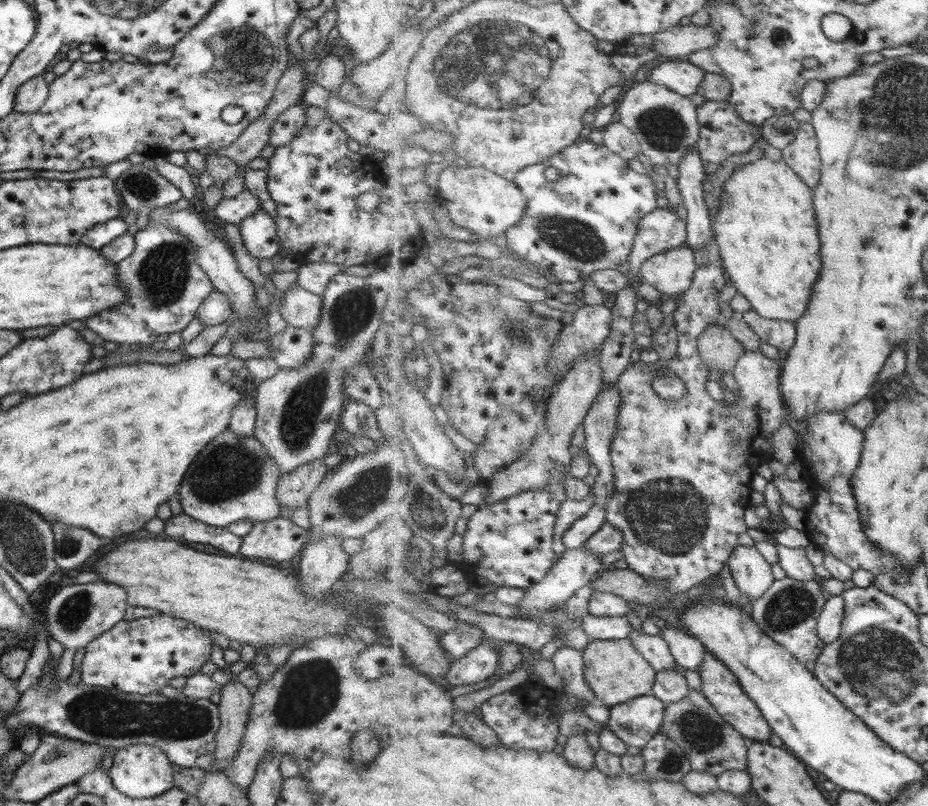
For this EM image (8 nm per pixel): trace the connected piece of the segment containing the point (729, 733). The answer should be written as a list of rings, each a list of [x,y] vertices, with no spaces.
[[[690,690],[687,698],[666,707],[664,731],[689,757],[692,770],[719,776],[729,770],[747,770],[749,766],[747,740],[709,702],[701,690]]]

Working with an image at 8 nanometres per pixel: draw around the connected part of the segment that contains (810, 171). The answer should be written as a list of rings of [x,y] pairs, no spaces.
[[[799,123],[794,139],[781,152],[782,160],[811,188],[820,185],[823,164],[813,123]]]

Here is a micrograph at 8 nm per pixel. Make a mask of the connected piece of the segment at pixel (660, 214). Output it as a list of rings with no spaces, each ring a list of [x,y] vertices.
[[[657,209],[646,214],[640,222],[634,249],[628,260],[630,269],[627,273],[630,282],[645,282],[642,266],[646,260],[663,251],[686,246],[687,242],[688,222],[681,221],[673,209]]]

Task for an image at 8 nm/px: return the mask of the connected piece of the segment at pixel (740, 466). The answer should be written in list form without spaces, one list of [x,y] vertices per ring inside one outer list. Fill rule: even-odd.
[[[710,263],[701,265],[700,268],[696,270],[696,276],[692,284],[692,288],[682,293],[679,297],[678,307],[673,312],[674,319],[678,330],[678,353],[675,358],[671,360],[661,360],[659,359],[655,363],[645,363],[636,362],[630,363],[626,372],[619,378],[619,389],[621,389],[621,406],[619,406],[619,422],[617,422],[617,434],[615,434],[615,440],[611,445],[611,456],[612,465],[615,469],[615,494],[613,494],[613,500],[607,504],[607,520],[612,524],[613,527],[619,529],[624,536],[624,545],[621,550],[623,552],[625,562],[629,568],[633,569],[635,572],[641,574],[648,580],[668,580],[668,598],[677,600],[677,606],[675,610],[683,608],[685,604],[691,604],[693,600],[696,600],[697,596],[703,596],[705,589],[697,590],[697,585],[706,582],[708,578],[719,574],[728,562],[729,558],[732,557],[733,549],[739,544],[739,536],[743,532],[747,532],[747,524],[745,524],[745,510],[751,508],[749,494],[753,491],[751,488],[751,482],[753,482],[753,476],[755,476],[755,468],[759,464],[770,462],[773,458],[773,436],[775,432],[785,426],[785,424],[792,423],[792,416],[790,415],[789,407],[785,405],[784,398],[782,395],[782,363],[777,363],[771,358],[767,358],[765,354],[757,350],[746,350],[746,353],[737,363],[737,367],[733,370],[735,382],[737,383],[737,392],[735,394],[735,404],[727,405],[724,400],[715,402],[705,384],[709,382],[709,370],[711,369],[704,359],[700,355],[700,350],[698,349],[698,342],[700,336],[709,328],[711,325],[717,324],[722,320],[723,314],[721,314],[721,306],[719,306],[719,296],[725,288],[725,270],[723,266],[717,263]],[[662,370],[671,370],[675,372],[681,380],[685,381],[685,388],[687,388],[687,393],[683,399],[677,401],[665,401],[661,398],[661,395],[657,395],[657,391],[651,386],[651,379],[657,374],[661,374]]]

